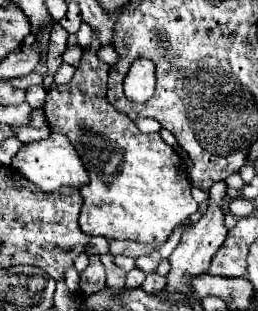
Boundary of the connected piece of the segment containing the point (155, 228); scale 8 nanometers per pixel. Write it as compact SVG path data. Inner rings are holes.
M93 34L91 44L83 50L73 80L69 84L53 82L47 88L43 112L51 132L65 134L71 140L89 174L89 182L79 188L83 196L79 214L81 230L91 236L107 236L111 240L137 240L159 248L177 224L183 224L189 214L197 212L197 202L191 198L191 180L181 156L169 144L165 144L159 134L139 132L133 120L111 108L107 100L109 64L97 58L99 48L99 38Z

